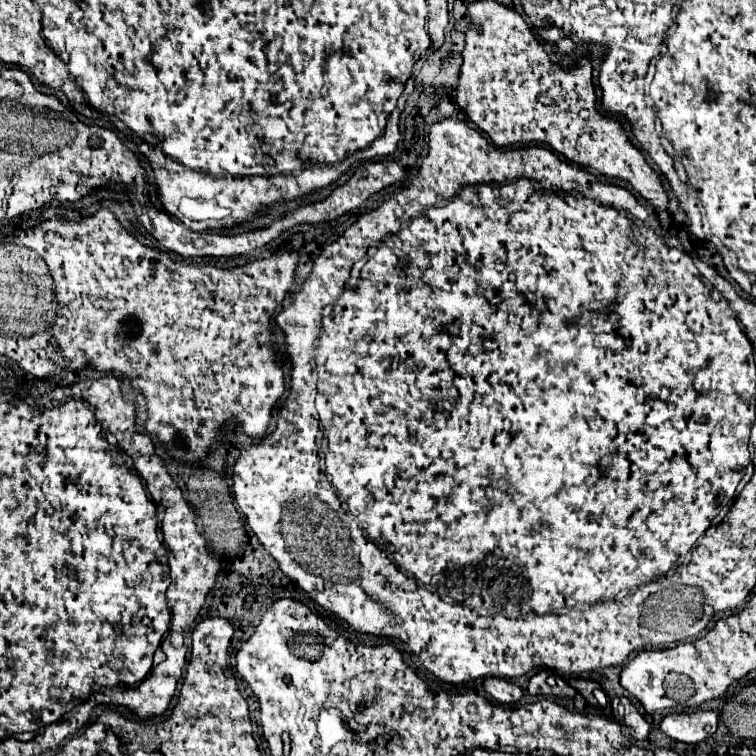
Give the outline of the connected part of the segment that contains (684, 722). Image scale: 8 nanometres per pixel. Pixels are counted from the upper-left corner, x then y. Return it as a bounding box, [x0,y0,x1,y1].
[660,710,718,744]

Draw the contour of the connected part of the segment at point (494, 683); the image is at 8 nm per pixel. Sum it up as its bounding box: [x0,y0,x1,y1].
[484,678,522,704]

